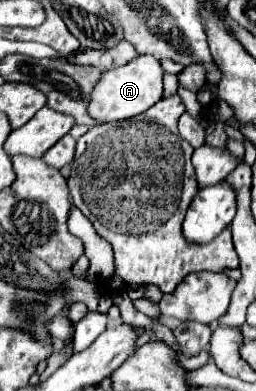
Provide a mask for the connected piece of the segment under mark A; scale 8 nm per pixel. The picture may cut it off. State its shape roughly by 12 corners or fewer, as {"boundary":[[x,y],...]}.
{"boundary":[[137,56],[99,78],[87,112],[133,118],[163,98],[163,68]]}

